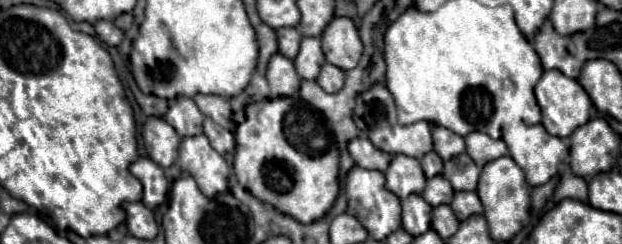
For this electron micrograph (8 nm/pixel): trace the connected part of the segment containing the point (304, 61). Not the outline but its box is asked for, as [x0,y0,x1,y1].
[294,38,326,80]

